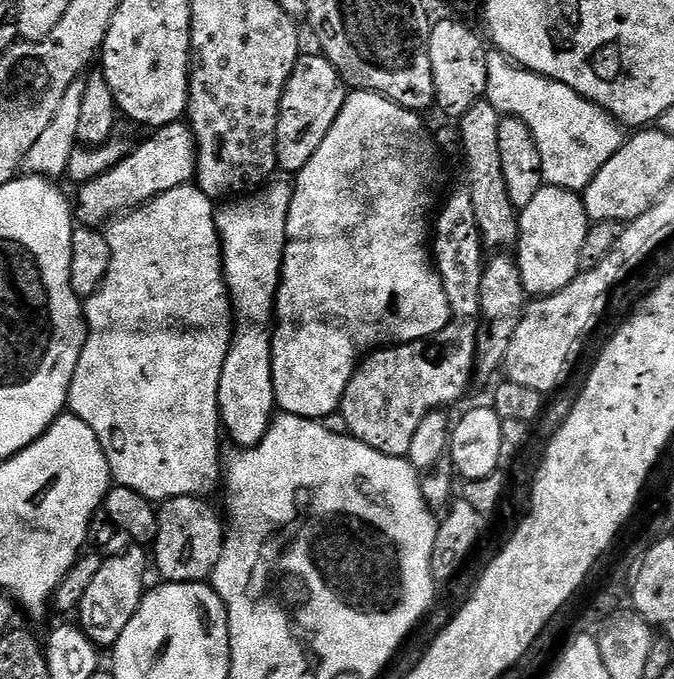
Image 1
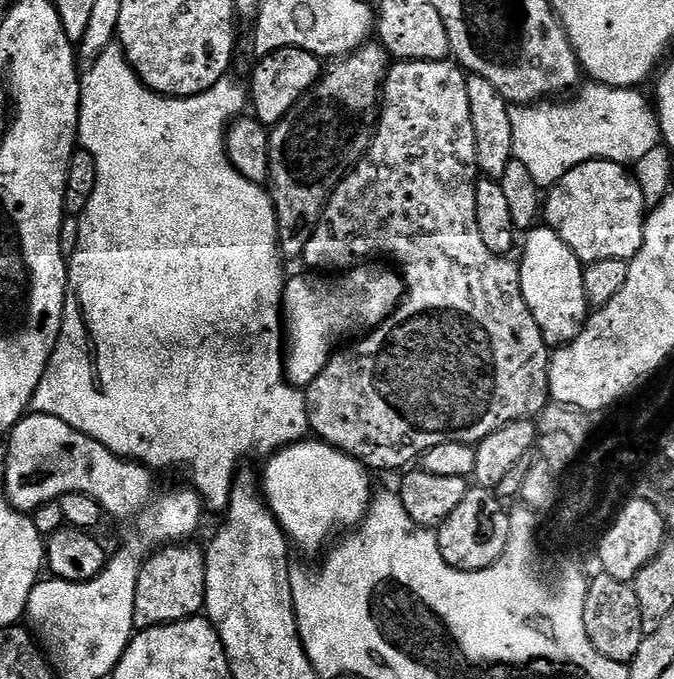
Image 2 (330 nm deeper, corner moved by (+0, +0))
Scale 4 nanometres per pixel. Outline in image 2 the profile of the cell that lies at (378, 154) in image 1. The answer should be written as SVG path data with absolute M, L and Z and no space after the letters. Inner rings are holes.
M364 262L353 267L345 280L331 284L328 280L311 280L308 276L296 276L287 281L284 290L283 315L286 317L286 375L289 384L304 390L326 370L326 362L330 362L333 352L345 343L344 336L352 336L355 332L367 333L383 322L404 298L404 281L391 267L379 268L379 263Z

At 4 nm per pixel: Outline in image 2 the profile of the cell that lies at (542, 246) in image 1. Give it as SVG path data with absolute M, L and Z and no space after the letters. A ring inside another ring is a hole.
M537 226L525 236L528 237L522 240L524 253L518 256L522 298L526 298L526 306L530 306L530 314L534 314L534 322L538 322L538 330L542 330L548 345L569 344L578 338L590 315L586 290L582 290L584 265L553 228Z

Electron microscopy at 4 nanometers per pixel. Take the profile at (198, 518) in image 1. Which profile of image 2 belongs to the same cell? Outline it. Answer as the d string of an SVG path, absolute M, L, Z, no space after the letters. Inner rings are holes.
M173 542L161 546L144 561L138 574L136 583L136 597L134 598L133 622L137 629L153 628L159 624L173 624L179 620L190 620L199 617L204 612L206 598L206 558L203 547L195 548L192 542Z

